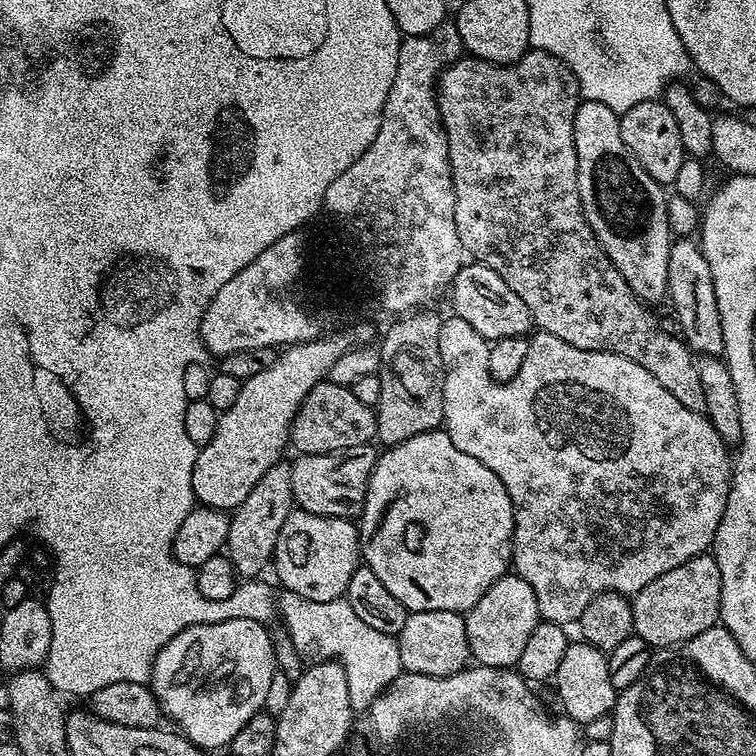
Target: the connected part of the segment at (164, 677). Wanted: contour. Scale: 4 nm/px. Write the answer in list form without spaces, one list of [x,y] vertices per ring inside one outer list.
[[[248,616],[213,624],[195,624],[170,638],[170,642],[166,642],[166,646],[162,646],[162,650],[156,655],[150,681],[152,693],[160,703],[161,713],[167,719],[169,716],[177,724],[173,725],[197,748],[223,749],[264,708],[270,680],[278,670],[272,646],[273,633],[264,628],[267,627],[261,621],[252,620]]]

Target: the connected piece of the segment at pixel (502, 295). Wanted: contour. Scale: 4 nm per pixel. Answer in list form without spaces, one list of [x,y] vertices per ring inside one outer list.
[[[465,262],[461,264],[458,274],[452,279],[450,293],[452,292],[451,311],[462,322],[470,322],[478,334],[482,334],[485,340],[501,340],[511,336],[523,336],[533,331],[532,315],[526,310],[526,302],[490,270],[490,266]]]

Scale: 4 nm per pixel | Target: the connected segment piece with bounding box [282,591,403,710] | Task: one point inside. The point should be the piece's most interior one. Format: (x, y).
(321, 631)

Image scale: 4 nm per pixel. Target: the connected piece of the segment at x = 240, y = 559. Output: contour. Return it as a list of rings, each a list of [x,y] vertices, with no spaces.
[[[278,462],[262,478],[250,494],[246,494],[246,502],[242,502],[231,513],[228,522],[228,543],[226,555],[236,568],[240,578],[256,578],[264,567],[273,563],[276,555],[278,534],[282,530],[282,522],[294,511],[292,487],[290,486],[291,467],[287,463]]]

